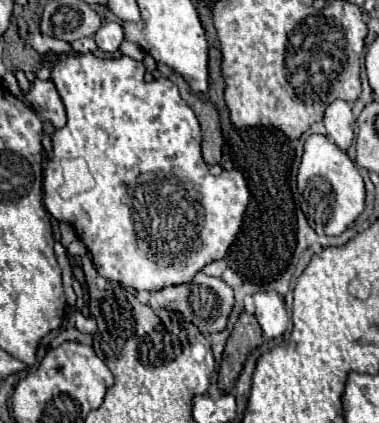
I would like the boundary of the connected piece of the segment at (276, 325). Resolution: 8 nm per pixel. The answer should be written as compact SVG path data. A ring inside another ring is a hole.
M254 294L256 304L256 320L264 330L264 336L278 338L288 328L288 314L284 302L278 294Z

